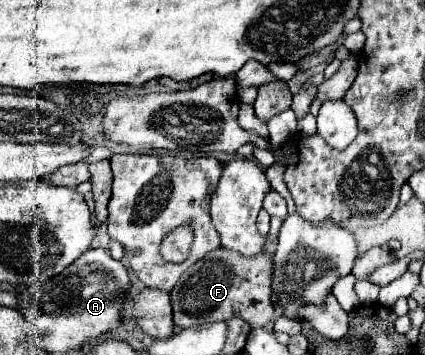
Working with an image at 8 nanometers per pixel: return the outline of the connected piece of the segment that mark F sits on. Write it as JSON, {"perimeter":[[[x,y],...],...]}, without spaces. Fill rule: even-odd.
{"perimeter":[[[223,247],[207,253],[193,267],[189,277],[179,281],[171,291],[173,321],[181,329],[201,323],[227,321],[231,317],[245,319],[253,329],[267,327],[273,319],[273,255],[261,251],[255,257],[239,255],[237,251],[227,251]]]}

